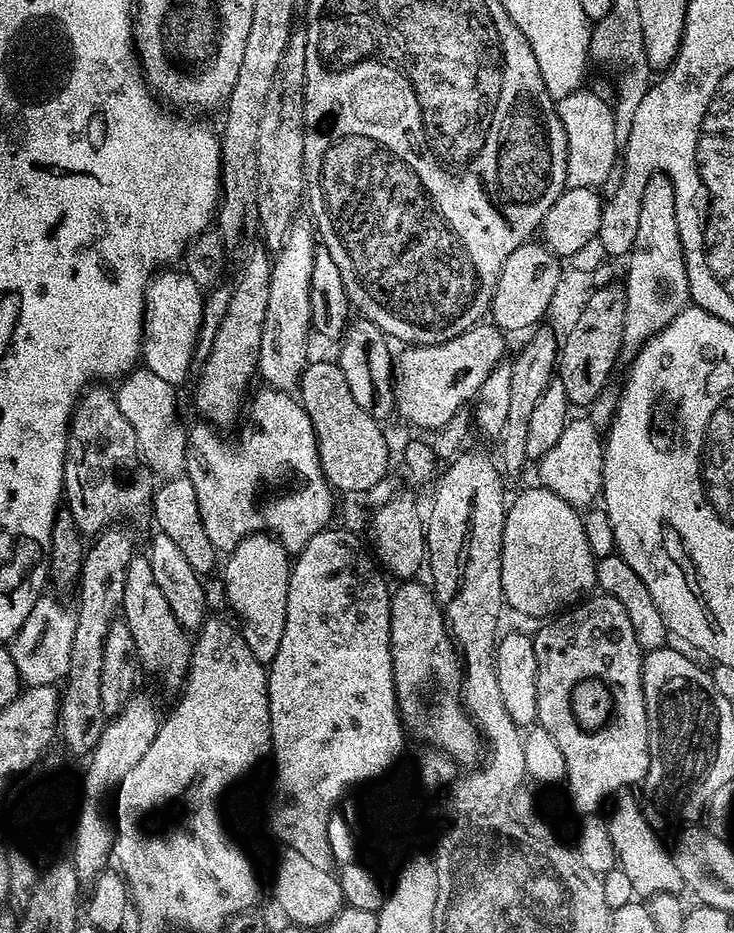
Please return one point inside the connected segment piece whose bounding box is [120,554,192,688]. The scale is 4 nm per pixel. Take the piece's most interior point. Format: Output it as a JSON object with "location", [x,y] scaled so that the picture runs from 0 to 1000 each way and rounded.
{"location":[218,688]}

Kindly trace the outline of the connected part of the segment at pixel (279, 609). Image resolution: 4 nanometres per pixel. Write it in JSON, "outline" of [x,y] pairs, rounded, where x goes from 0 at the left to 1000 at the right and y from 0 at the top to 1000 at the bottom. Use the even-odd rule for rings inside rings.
{"outline":[[[345,572],[332,576],[323,587],[309,593],[302,618],[311,638],[311,652],[322,655],[320,663],[338,699],[361,714],[369,713],[384,689],[384,675],[390,675],[390,637],[395,593],[369,572]]]}

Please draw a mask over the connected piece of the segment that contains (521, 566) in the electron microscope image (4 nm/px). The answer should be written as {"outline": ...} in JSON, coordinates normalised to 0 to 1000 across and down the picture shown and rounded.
{"outline":[[[729,522],[708,528],[688,548],[684,628],[695,654],[736,665],[781,651],[812,630],[813,599],[800,584],[792,550],[747,523]]]}

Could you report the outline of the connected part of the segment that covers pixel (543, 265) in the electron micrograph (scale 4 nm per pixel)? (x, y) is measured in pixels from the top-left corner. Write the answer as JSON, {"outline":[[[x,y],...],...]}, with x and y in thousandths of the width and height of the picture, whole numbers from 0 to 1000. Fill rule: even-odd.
{"outline":[[[725,259],[704,260],[695,277],[689,277],[681,290],[678,307],[670,316],[668,343],[688,358],[718,357],[729,353],[745,340],[751,319],[759,310],[766,283],[757,271],[751,270],[740,260],[719,260]]]}

